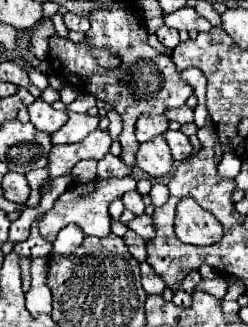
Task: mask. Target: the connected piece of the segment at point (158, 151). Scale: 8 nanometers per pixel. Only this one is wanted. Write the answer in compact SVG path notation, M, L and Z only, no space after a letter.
M156 136L144 144L140 144L136 152L136 166L148 172L150 176L166 176L174 166L174 158L170 156L170 148L164 136Z

